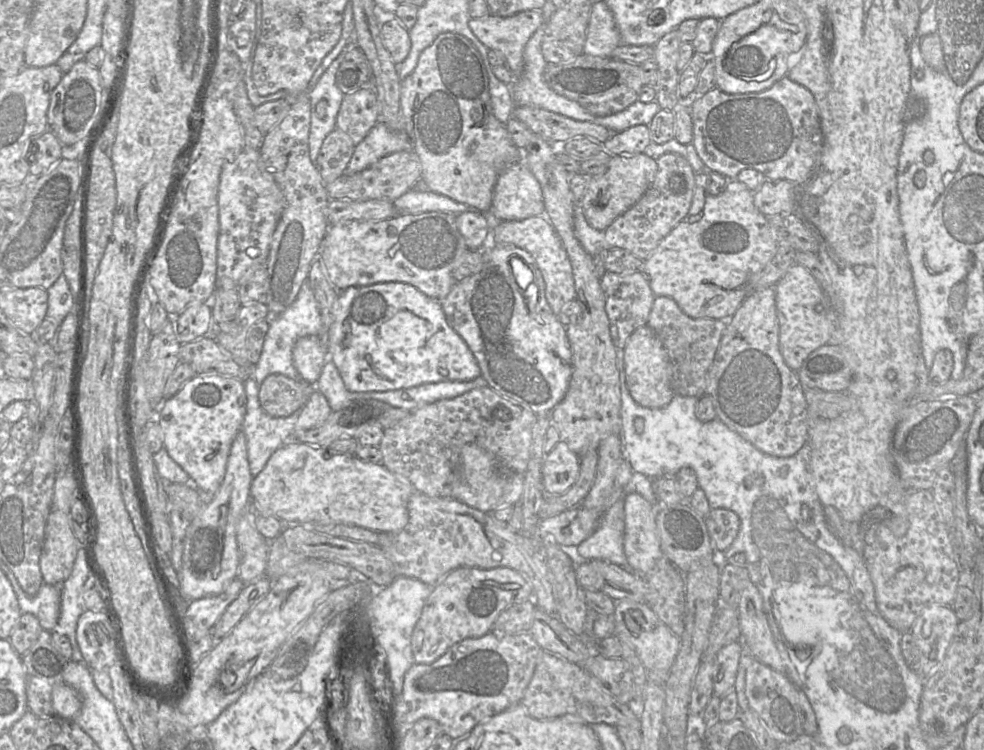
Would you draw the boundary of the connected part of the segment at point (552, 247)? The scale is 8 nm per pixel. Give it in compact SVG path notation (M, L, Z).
M546 216L501 221L497 225L491 225L491 240L495 244L512 244L531 254L542 274L547 302L556 316L559 315L565 304L576 299L577 294L570 259L561 239Z

